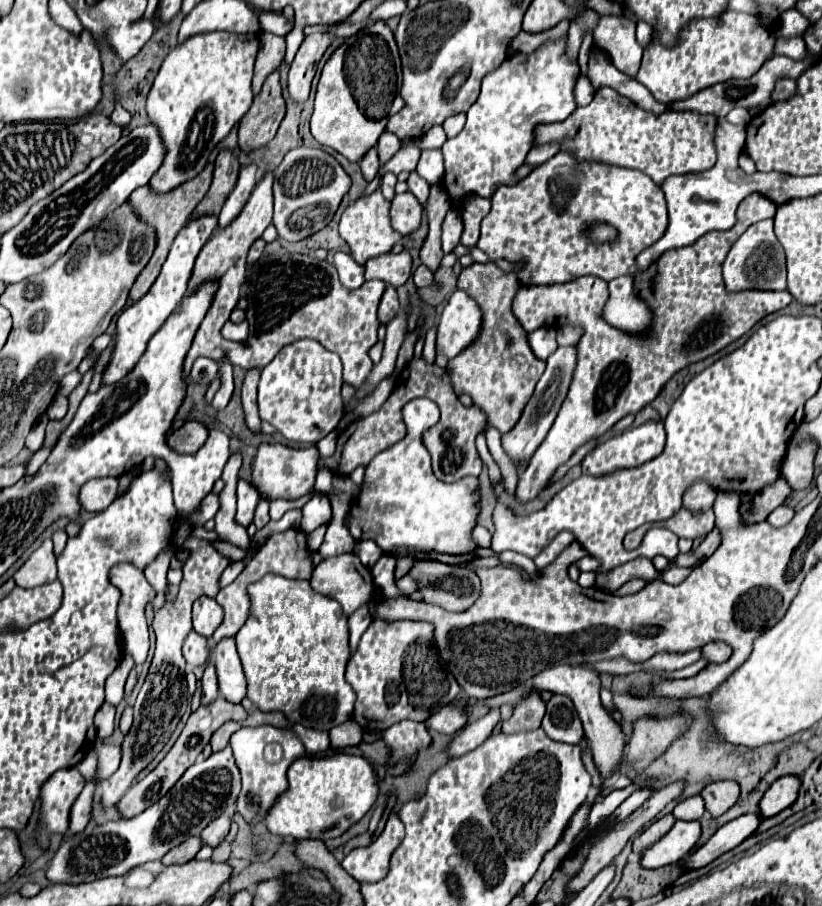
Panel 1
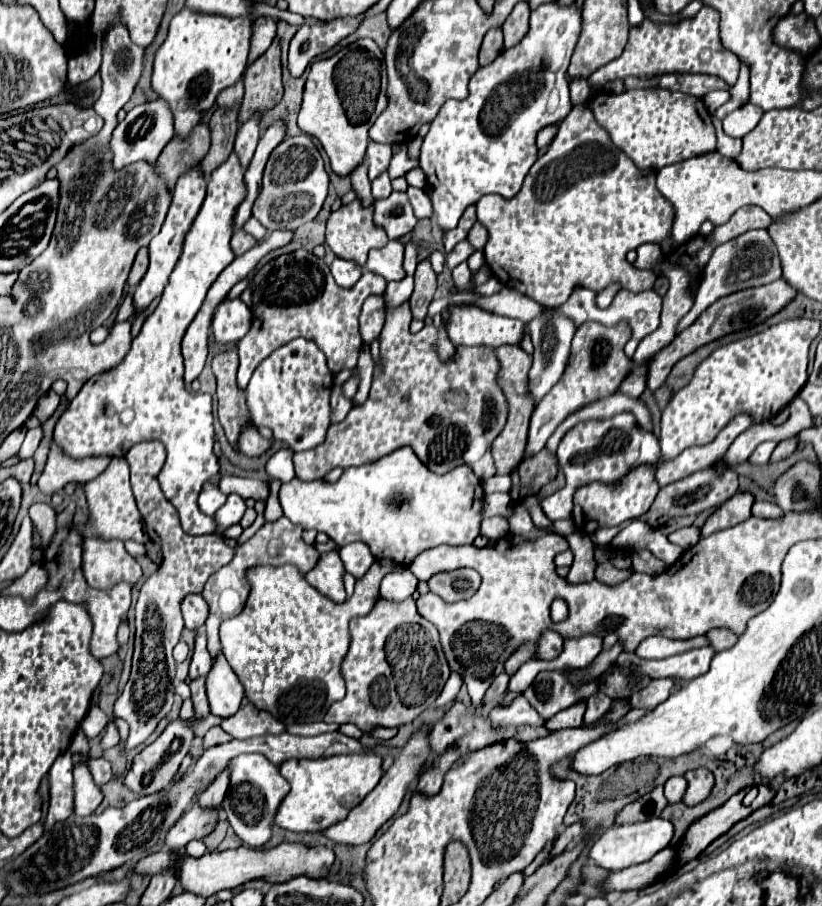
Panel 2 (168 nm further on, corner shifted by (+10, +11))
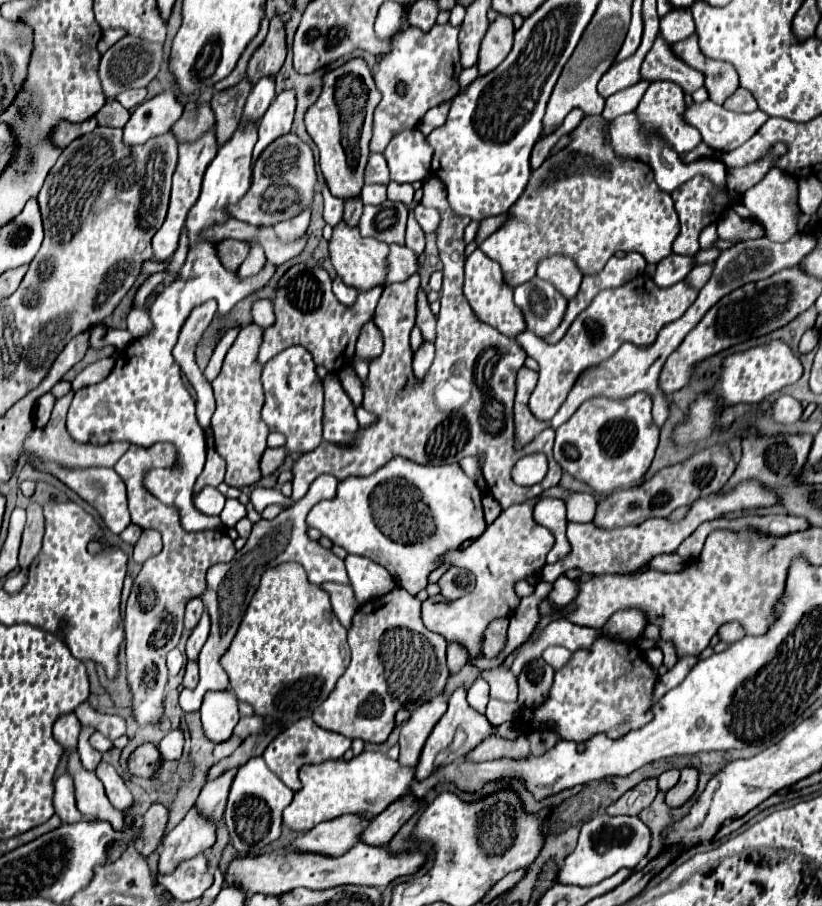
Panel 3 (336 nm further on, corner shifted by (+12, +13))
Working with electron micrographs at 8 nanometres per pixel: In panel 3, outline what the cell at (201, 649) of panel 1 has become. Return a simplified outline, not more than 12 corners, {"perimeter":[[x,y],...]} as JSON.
{"perimeter":[[178,649],[168,653],[168,675],[174,675],[184,665],[184,655]]}

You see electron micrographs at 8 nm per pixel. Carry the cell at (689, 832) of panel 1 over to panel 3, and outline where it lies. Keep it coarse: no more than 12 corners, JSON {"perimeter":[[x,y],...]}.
{"perimeter":[[596,815],[556,883],[596,885],[650,849],[638,817]]}

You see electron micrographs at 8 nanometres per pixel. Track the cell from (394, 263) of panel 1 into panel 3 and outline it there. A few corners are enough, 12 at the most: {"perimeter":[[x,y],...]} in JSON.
{"perimeter":[[390,245],[388,283],[402,283],[418,271],[418,257]]}

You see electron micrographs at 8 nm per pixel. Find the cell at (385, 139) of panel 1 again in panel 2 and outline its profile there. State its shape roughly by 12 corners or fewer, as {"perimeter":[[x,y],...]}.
{"perimeter":[[370,143],[366,151],[368,177],[376,179],[388,169],[390,145]]}

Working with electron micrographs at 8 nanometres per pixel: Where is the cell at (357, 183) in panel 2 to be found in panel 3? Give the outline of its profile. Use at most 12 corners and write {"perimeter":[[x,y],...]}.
{"perimeter":[[362,199],[346,201],[342,221],[356,227]]}

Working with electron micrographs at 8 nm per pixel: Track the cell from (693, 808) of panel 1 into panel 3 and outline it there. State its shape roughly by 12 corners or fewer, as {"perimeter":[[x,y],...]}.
{"perimeter":[[678,769],[664,771],[658,787],[670,791],[680,779]]}

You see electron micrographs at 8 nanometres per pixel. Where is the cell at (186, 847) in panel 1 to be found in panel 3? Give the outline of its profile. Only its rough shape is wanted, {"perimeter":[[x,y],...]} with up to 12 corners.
{"perimeter":[[236,769],[210,779],[196,807],[212,821],[226,809]]}

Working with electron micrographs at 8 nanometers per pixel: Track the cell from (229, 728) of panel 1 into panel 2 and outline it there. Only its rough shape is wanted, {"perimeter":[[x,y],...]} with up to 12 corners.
{"perimeter":[[212,727],[204,737],[204,749],[230,741],[222,727]]}

